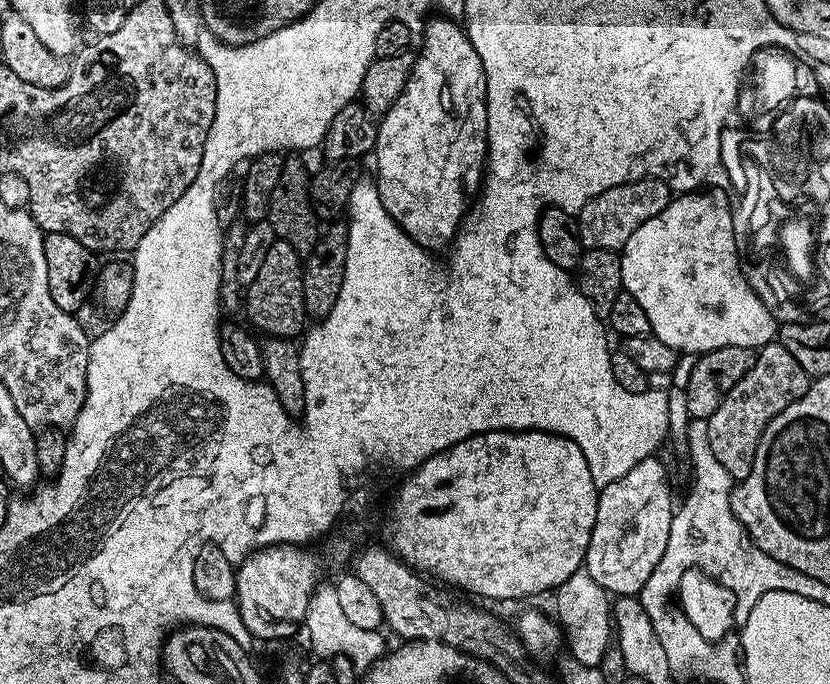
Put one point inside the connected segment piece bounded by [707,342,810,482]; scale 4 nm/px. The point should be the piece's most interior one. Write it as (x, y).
(776, 380)

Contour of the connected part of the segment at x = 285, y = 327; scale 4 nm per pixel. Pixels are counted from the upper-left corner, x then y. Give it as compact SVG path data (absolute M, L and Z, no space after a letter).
M277 239L270 246L261 268L258 269L258 278L247 285L246 304L248 300L248 316L252 319L253 329L261 328L268 332L272 338L296 338L305 331L304 320L306 313L304 310L304 299L302 290L304 289L304 266L302 258L282 239Z

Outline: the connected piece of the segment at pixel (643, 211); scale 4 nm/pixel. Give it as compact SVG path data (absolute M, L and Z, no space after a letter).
M641 178L629 184L615 184L610 190L598 193L579 209L580 241L584 243L585 249L623 249L630 234L634 234L642 222L650 222L654 214L662 214L673 196L673 189L663 178Z

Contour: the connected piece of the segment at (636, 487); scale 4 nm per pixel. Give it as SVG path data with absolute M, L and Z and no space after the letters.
M640 459L629 472L622 474L622 478L610 480L608 485L598 492L598 514L594 522L594 534L590 534L588 553L584 555L583 567L588 570L590 577L594 578L598 586L613 597L639 597L646 578L654 574L654 566L658 566L659 559L666 552L666 542L672 539L672 484L668 481L668 472L664 469L663 462L656 459Z

